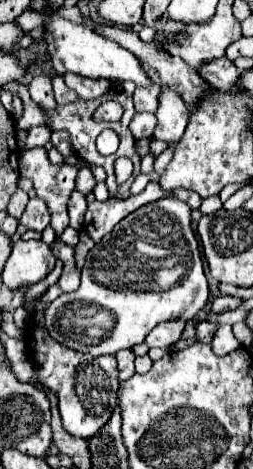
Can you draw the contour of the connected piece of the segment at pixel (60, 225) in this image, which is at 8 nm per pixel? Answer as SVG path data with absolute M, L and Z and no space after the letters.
M29 148L19 156L21 176L31 178L37 196L47 204L51 214L51 226L61 234L69 226L67 200L75 190L77 166L53 166L45 148Z

